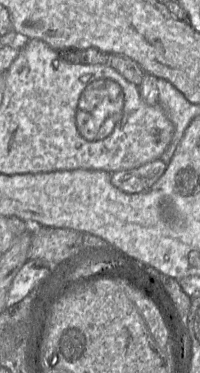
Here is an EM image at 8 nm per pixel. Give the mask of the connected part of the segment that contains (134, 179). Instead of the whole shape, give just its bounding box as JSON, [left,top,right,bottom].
[111,159,167,193]

